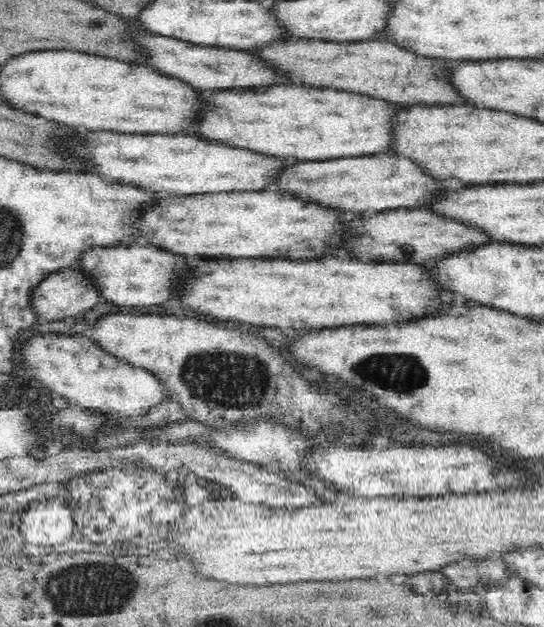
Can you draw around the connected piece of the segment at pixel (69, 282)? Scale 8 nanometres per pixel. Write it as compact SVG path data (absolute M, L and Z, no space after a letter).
M75 266L73 268L67 267L66 269L60 269L55 273L49 274L34 288L33 292L35 310L40 313L43 321L48 322L60 321L63 318L69 318L71 320L76 314L82 314L82 312L94 308L102 299L103 292L94 285L92 275Z

